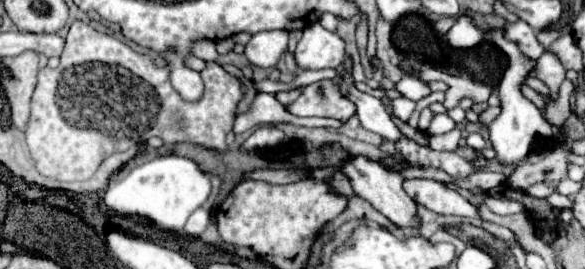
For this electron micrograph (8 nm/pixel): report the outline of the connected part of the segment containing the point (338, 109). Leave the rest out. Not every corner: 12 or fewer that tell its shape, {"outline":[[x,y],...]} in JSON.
{"outline":[[329,81],[305,87],[287,105],[297,117],[347,121],[355,105]]}

